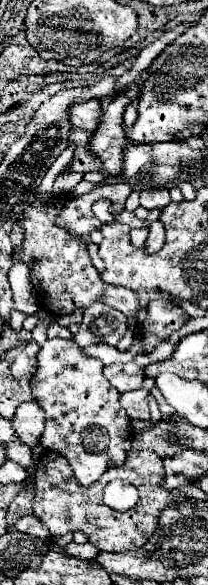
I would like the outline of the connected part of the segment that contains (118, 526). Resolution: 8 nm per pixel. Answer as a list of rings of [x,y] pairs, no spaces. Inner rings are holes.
[[[131,450],[125,466],[105,472],[105,476],[101,476],[101,480],[97,480],[93,486],[83,488],[77,486],[73,470],[69,470],[69,462],[65,462],[61,454],[43,452],[39,468],[35,472],[33,514],[49,528],[51,536],[63,536],[71,530],[81,530],[89,536],[89,542],[103,552],[135,550],[141,548],[147,542],[149,534],[155,532],[159,514],[183,500],[183,494],[179,490],[163,488],[163,478],[163,462],[153,450]],[[115,478],[129,480],[139,490],[139,502],[127,512],[119,512],[103,504],[103,488]]]

